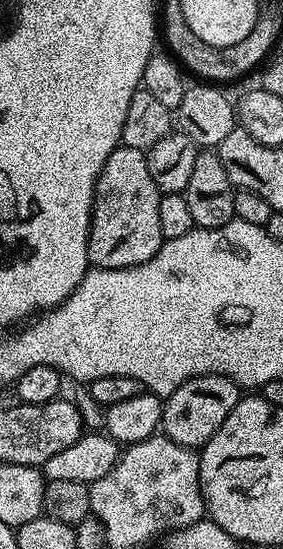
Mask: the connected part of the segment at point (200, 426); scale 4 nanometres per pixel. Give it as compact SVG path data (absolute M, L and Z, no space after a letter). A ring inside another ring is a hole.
M200 375L175 389L164 400L161 408L160 430L175 445L200 449L205 442L227 421L227 413L235 409L235 405L243 397L242 388L235 381L222 375Z

